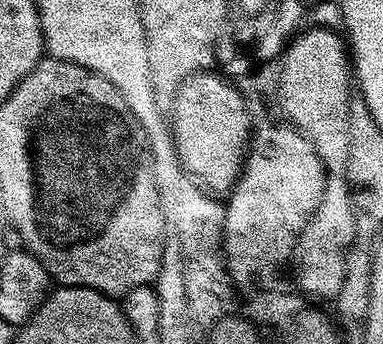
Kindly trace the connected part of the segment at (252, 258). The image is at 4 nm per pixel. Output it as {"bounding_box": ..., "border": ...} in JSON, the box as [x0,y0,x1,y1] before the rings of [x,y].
{"bounding_box":[225,121,327,328],"border":[[[280,121],[261,122],[258,126],[256,123],[241,177],[225,202],[225,264],[234,287],[245,297],[248,317],[261,328],[271,325],[273,320],[279,328],[285,328],[303,309],[302,291],[292,277],[289,279],[289,261],[294,261],[298,238],[323,196],[327,177],[313,145],[288,121]]]}

